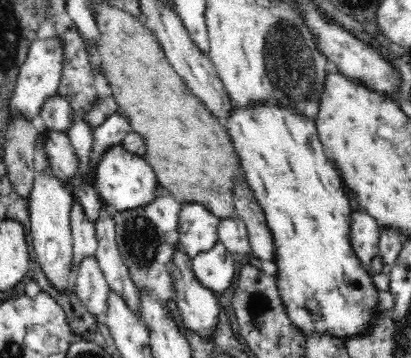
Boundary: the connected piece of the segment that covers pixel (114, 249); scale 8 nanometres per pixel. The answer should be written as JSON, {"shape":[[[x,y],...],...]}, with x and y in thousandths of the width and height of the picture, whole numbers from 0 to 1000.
{"shape":[[[243,547],[243,559],[248,559],[248,570],[253,570],[253,578],[248,578],[248,595],[243,595],[243,606],[238,606],[238,617],[231,620],[231,648],[238,665],[238,684],[236,684],[238,696],[234,698],[231,718],[236,721],[236,732],[243,737],[243,751],[251,757],[253,774],[258,777],[258,785],[268,802],[268,810],[282,816],[282,821],[287,821],[287,827],[292,827],[292,832],[297,832],[309,846],[309,852],[314,852],[314,860],[326,872],[326,880],[333,880],[341,894],[348,894],[345,872],[341,872],[338,810],[331,804],[331,799],[326,796],[326,788],[319,782],[316,765],[311,763],[311,749],[307,746],[307,740],[302,740],[302,732],[297,729],[297,721],[292,718],[292,704],[287,701],[287,687],[282,673],[282,648],[280,648],[280,606],[285,601],[285,589],[282,584],[275,581],[273,573],[263,573],[255,561],[251,561],[251,556],[246,556],[246,547]]]}

